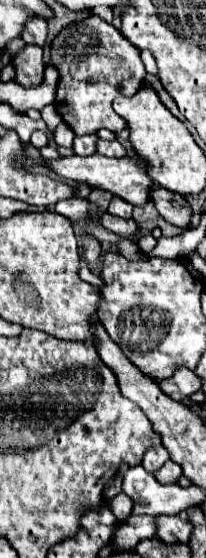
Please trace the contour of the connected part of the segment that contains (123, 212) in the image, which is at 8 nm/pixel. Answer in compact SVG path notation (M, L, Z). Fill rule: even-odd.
M113 195L113 199L111 199L107 211L109 211L111 215L117 215L117 217L123 217L123 219L129 219L131 213L133 213L133 205L127 203L127 201L123 201L121 197Z

